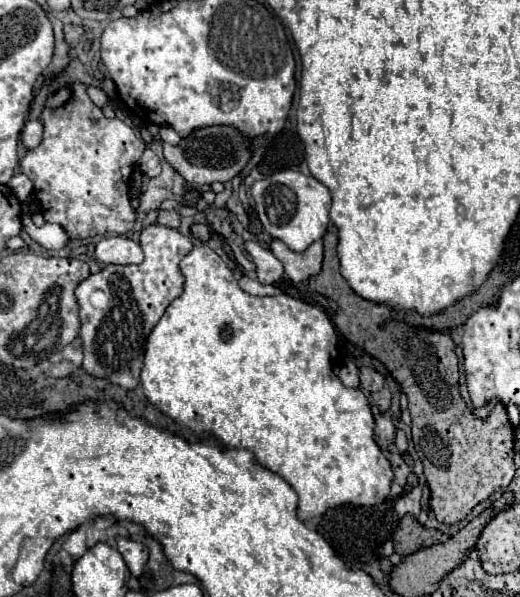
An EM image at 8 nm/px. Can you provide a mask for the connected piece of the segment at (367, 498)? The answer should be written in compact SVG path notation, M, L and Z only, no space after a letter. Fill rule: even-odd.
M197 244L181 260L179 270L185 278L183 294L167 306L165 314L161 316L161 320L155 324L155 328L151 330L151 334L147 338L145 360L143 360L143 368L141 368L141 384L143 384L143 392L147 394L149 402L153 406L157 406L163 414L173 418L175 422L183 422L185 426L189 426L199 436L213 432L225 446L239 446L239 448L251 450L265 468L273 470L275 474L279 474L281 478L285 478L293 486L293 490L299 496L297 514L299 514L301 520L321 516L329 508L335 508L335 506L341 506L341 504L355 504L355 506L381 504L391 492L391 484L393 484L393 478L395 478L393 466L391 466L389 458L381 452L381 448L375 444L375 438L373 438L375 420L373 420L373 414L371 414L369 400L365 398L365 394L359 388L343 386L343 382L337 376L337 370L339 370L337 332L335 332L331 320L327 318L327 314L321 308L301 302L301 300L295 300L287 294L281 294L281 296L251 296L251 294L243 292L239 288L237 280L233 278L231 268L205 244Z

